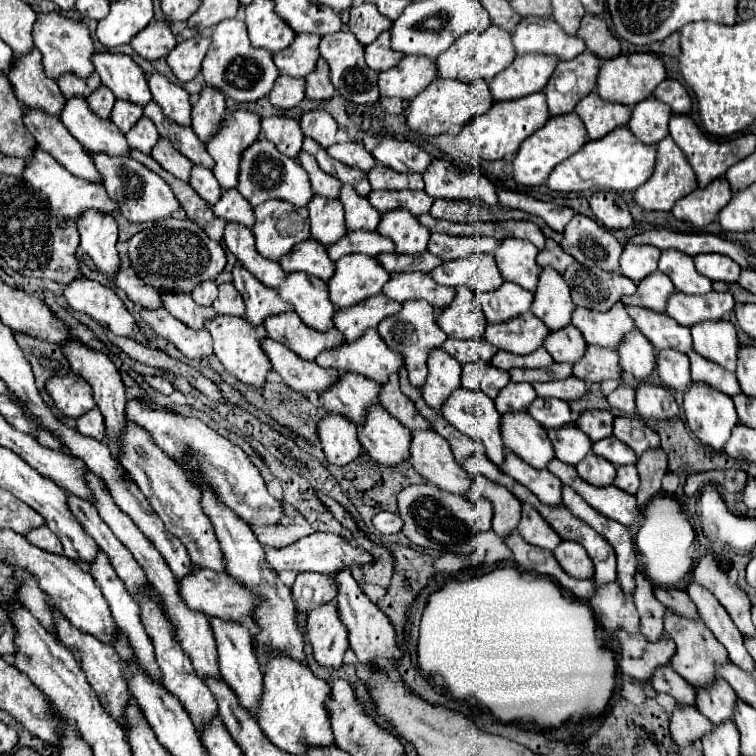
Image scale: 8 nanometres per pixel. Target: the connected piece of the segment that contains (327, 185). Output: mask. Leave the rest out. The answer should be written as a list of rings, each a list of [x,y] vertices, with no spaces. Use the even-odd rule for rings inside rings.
[[[303,151],[303,155],[299,157],[303,169],[307,171],[309,175],[309,181],[311,181],[311,187],[313,187],[313,193],[317,195],[323,195],[325,199],[339,199],[339,193],[341,193],[341,183],[339,179],[323,173],[319,169],[319,165],[315,163],[315,157],[313,155],[307,155]]]

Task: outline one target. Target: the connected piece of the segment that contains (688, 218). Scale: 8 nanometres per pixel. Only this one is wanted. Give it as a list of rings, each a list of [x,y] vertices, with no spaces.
[[[719,177],[713,183],[709,183],[703,189],[695,189],[689,195],[681,197],[675,207],[673,207],[673,215],[679,221],[689,223],[695,229],[703,229],[709,223],[713,223],[719,215],[719,211],[727,205],[727,201],[731,199],[731,189],[729,183]]]

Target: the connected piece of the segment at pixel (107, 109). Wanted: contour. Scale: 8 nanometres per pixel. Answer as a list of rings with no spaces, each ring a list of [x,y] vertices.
[[[99,87],[99,91],[95,91],[95,95],[87,97],[89,109],[101,119],[111,119],[111,111],[113,111],[115,101],[117,101],[115,95],[111,91],[107,91],[107,87]]]

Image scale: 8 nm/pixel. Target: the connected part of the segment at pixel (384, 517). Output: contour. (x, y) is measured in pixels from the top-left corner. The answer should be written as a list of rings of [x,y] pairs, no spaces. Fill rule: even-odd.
[[[381,511],[373,517],[373,525],[379,533],[383,535],[393,535],[393,533],[399,533],[401,527],[403,527],[403,521],[399,517],[399,513],[387,513],[387,511]]]

